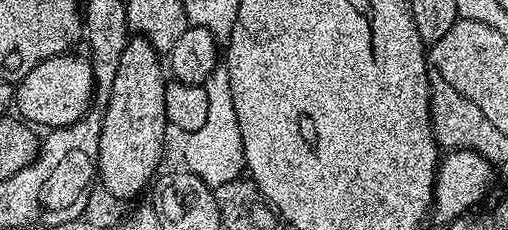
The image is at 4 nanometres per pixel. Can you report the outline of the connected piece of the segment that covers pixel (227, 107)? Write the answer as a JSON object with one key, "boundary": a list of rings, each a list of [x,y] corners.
{"boundary":[[[219,67],[207,79],[205,91],[208,95],[208,119],[200,131],[185,134],[182,145],[182,161],[185,172],[198,176],[203,183],[215,189],[224,183],[232,183],[243,176],[246,168],[244,143],[240,139],[240,123],[236,123],[236,107],[232,107],[232,91],[225,68]]]}

